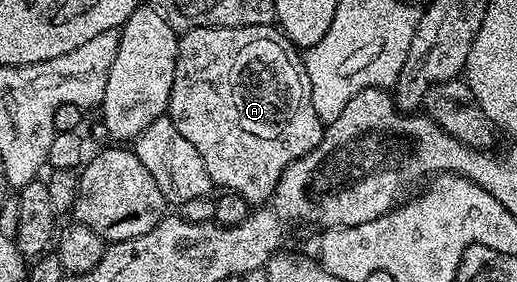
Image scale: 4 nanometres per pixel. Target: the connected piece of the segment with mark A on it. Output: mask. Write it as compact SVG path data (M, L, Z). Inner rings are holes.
M274 26L198 27L182 32L167 109L177 132L205 161L212 184L223 191L236 191L249 205L267 202L281 173L319 144L325 126L313 109L306 62Z

